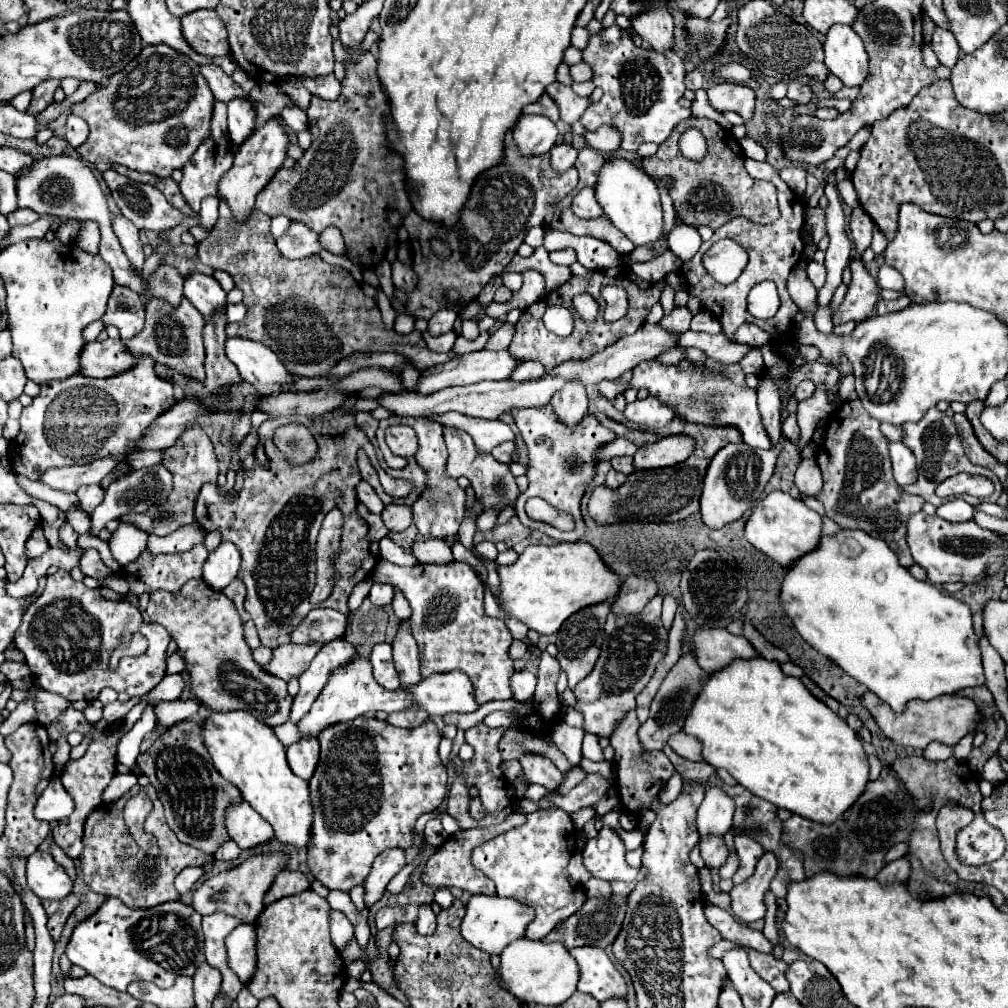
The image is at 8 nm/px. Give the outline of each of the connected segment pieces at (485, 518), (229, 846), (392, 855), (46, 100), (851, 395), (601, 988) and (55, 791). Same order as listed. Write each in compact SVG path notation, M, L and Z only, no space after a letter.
M482 512L478 518L476 518L476 530L490 530L494 526L498 518L498 512Z
M226 840L226 842L216 850L214 858L218 858L218 860L234 860L238 854L240 854L238 844L232 842L232 840Z
M388 848L374 860L368 878L364 880L366 908L370 908L374 902L378 902L382 898L382 894L386 890L386 884L404 866L406 866L406 852L400 850L400 848Z
M44 80L38 88L32 90L32 102L28 106L28 114L38 114L42 112L48 104L52 104L54 100L54 90L60 86L58 80Z
M850 374L840 382L840 400L844 402L844 400L854 400L854 398L858 398L858 394L854 390L854 376Z
M580 946L572 948L570 954L580 968L580 992L592 994L596 1000L606 1000L610 996L626 996L626 982L602 948Z
M54 778L38 798L34 814L36 818L46 822L58 822L60 818L66 818L72 810L74 810L72 796L64 790L60 778Z

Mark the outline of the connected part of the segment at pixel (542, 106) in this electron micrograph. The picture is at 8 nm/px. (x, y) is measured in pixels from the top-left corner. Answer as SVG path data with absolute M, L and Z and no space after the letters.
M542 94L536 102L524 106L524 114L542 114L542 116L550 118L552 122L558 122L556 104L552 102L552 98L548 98L548 94Z

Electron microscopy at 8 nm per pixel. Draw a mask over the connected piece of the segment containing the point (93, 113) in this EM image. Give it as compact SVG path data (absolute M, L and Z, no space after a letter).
M168 44L144 46L124 70L108 78L106 86L98 86L94 94L72 106L72 114L84 118L90 126L88 140L76 150L90 164L118 162L126 168L166 178L174 168L182 168L184 162L188 162L188 158L196 152L200 142L208 136L212 102L212 90L200 74L200 66L190 56L170 48Z

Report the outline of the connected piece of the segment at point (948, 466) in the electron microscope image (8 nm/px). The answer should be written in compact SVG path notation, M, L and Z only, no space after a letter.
M930 408L930 410L924 414L922 420L918 420L918 422L906 422L902 428L904 428L904 438L902 438L902 442L914 452L916 462L918 462L918 482L916 482L914 486L906 486L906 488L904 488L906 492L918 494L918 496L922 496L926 502L930 502L930 504L934 504L934 506L940 506L942 500L934 494L934 490L936 490L936 486L938 486L942 480L946 480L946 478L950 478L950 476L954 476L954 474L958 474L958 472L982 474L982 476L988 476L988 478L990 478L992 470L982 468L982 466L976 466L976 464L972 464L972 462L966 458L964 448L962 448L962 442L960 442L960 436L958 436L958 432L956 432L956 426L954 426L954 422L952 422L944 412L940 412L940 410L936 410L936 408Z

